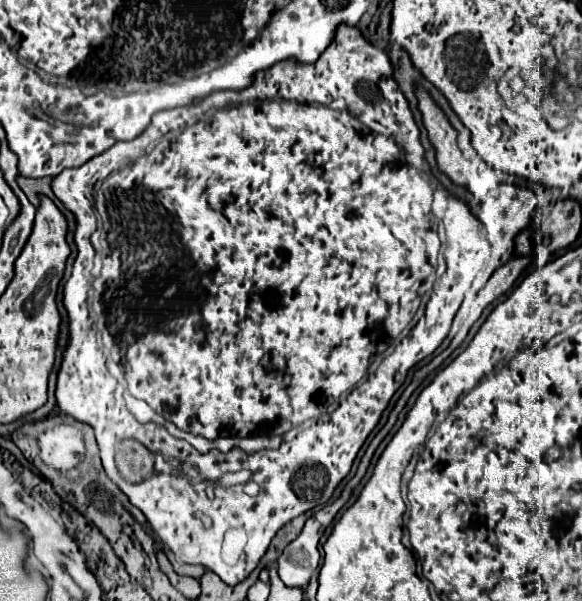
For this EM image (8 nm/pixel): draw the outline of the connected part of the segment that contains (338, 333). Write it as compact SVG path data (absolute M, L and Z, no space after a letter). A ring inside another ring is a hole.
M342 25L342 29L338 29L338 33L336 33L336 37L334 37L334 41L332 41L332 43L330 43L330 45L328 45L328 47L326 47L326 49L324 49L324 53L322 53L322 57L318 57L318 61L316 61L316 63L310 63L310 65L300 65L300 63L294 63L294 61L286 61L286 63L278 63L278 65L274 65L274 67L270 67L270 69L266 69L266 71L262 71L262 73L258 73L258 75L256 75L256 77L254 77L254 81L252 81L252 85L250 85L250 87L248 87L248 89L244 89L244 91L216 91L216 93L212 93L212 95L210 95L210 97L206 97L206 99L204 99L204 101L200 101L200 103L196 103L196 105L192 105L192 107L178 107L178 109L172 109L172 111L166 111L166 113L158 113L158 117L160 117L160 119L162 119L162 121L160 121L160 119L154 119L154 125L150 125L150 127L148 127L148 129L146 129L146 131L144 131L144 133L142 133L142 135L140 135L140 137L136 137L136 139L134 139L134 141L118 141L118 145L114 145L114 149L108 149L108 151L106 151L106 153L100 153L100 155L98 155L98 157L92 157L92 159L90 159L90 161L86 161L86 165L80 165L80 167L78 167L78 169L66 169L66 173L62 173L62 175L58 175L58 177L54 177L54 181L52 181L52 191L54 191L54 195L56 195L56 197L58 197L58 199L60 199L60 201L62 201L62 203L64 203L64 205L66 205L66 209L70 209L70 211L72 211L72 213L74 213L74 215L76 215L76 221L78 221L78 227L76 227L76 233L74 233L74 241L76 241L76 247L78 247L78 257L76 257L76 261L74 261L74 269L72 269L72 275L70 275L70 279L68 279L68 281L66 281L66 285L64 285L64 305L66 305L66 309L68 309L68 315L70 315L70 345L68 345L68 349L66 349L66 353L64 353L64 359L62 359L62 367L60 367L60 371L58 371L58 387L56 387L56 401L58 401L58 407L60 407L60 411L62 411L62 413L66 413L66 415L70 415L70 417L74 417L74 419L76 419L76 421L82 421L82 423L88 423L88 425L90 425L90 427L92 427L92 429L94 429L94 435L96 435L96 441L98 441L98 447L100 447L100 457L102 457L102 465L104 465L104 469L106 469L106 475L108 475L108 477L110 477L110 479L112 479L112 481L114 481L114 483L116 483L116 485L118 485L118 487L120 487L120 489L122 489L122 491L124 491L124 493L126 493L126 495L128 495L128 499L130 499L130 503L132 503L132 505L136 505L136 507L138 507L138 509L140 509L140 511L142 511L142 513L144 513L144 515L146 515L146 519L148 519L148 523L150 523L150 527L152 527L152 531L154 531L154 533L156 533L156 535L158 535L158 537L160 537L160 541L162 541L162 543L164 543L164 545L166 545L166 547L168 547L168 549L170 549L170 551L172 551L172 553L174 553L174 555L176 555L176 559L178 559L178 561L182 561L182 563L188 563L188 565L202 565L202 567L204 567L204 569L210 569L210 571L214 571L214 573L216 573L216 575L218 575L218 577L220 577L220 579L222 579L222 581L224 581L224 583L228 583L228 585L236 585L236 583L240 583L240 581L244 581L244 579L246 579L246 577L248 577L248 575L250 575L250 573L252 573L252 569L254 569L254 567L256 567L256 565L258 565L258 561L260 561L260 559L262 559L262 555L264 555L264 553L266 553L266 549L268 549L268 545L270 545L270 541L272 541L272 537L274 537L274 535L276 535L276 533L278 533L278 529L280 529L280 527L282 527L282 525L286 525L286 523L288 523L288 521L292 521L292 519L294 519L294 517L298 517L298 515L302 515L302 513L306 513L306 511L308 511L308 509L314 509L314 507L320 507L320 505L324 505L324 503L326 503L326 501L328 501L328 499L330 499L330 497L332 497L332 493L334 493L334 489L336 489L336 487L338 487L338 483L340 483L340 481L342 481L342 479L344 479L344 477L346 477L346 475L348 475L348 473L350 473L350 467L352 467L352 463L354 463L354 459L356 459L356 455L358 455L358 451L360 451L360 447L362 447L362 445L364 445L364 441L366 441L366 437L368 437L368 435L370 435L370 433L372 433L372 429L374 429L374 427L376 427L376 425L378 425L378 421L380 421L380 415L382 415L382 411L384 411L384 409L386 409L386 407L388 407L388 401L390 401L390 399L392 399L392 395L394 395L394 393L396 393L396 389L398 389L398 387L400 387L400 385L402 385L402 383L404 383L404 381L405 381L405 379L406 379L406 373L408 373L408 372L409 372L409 370L410 370L410 369L411 369L411 368L412 368L412 365L414 365L414 363L418 363L418 361L420 361L420 359L422 359L422 357L428 357L428 355L430 355L430 353L432 353L432 351L434 351L434 349L436 349L436 347L438 347L438 345L440 345L440 343L442 343L442 341L444 341L444 337L446 337L446 335L448 335L448 331L450 331L450 323L452 323L452 319L454 319L454 313L456 313L456 311L458 311L458 307L460 307L460 303L462 303L462 299L464 299L464 291L466 291L466 289L468 289L468 287L470 287L470 283L472 283L472 279L474 279L474 275L476 275L476 273L478 273L478 271L480 271L480 273L478 273L478 275L476 275L476 279L474 279L474 283L472 283L472 289L474 289L474 291L478 291L478 289L480 289L480 287L482 287L482 285L484 285L484 283L486 283L486 281L488 281L488 277L490 277L490 275L492 275L492 273L494 273L494 271L496 271L496 269L498 269L498 267L500 267L500 265L504 265L504 263L506 263L506 261L508 261L508 259L510 259L510 257L512 257L512 255L514 255L514 237L516 237L516 235L518 235L518 233L520 233L520 231L522 231L522 229L526 229L526 225L530 225L530 221L532 221L532 213L534 213L534 209L532 209L532 211L518 211L518 213L510 213L510 215L502 215L502 213L506 213L506 211L508 211L508 207L506 207L506 203L508 203L508 201L512 201L512 199L514 199L514 197L516 197L516 199L518 199L518 197L522 197L522 195L520 195L520 191L522 191L522 189L520 189L520 187L514 187L514 185L500 185L500 187L498 187L498 189L494 189L494 191L488 191L488 195L490 195L490 197L486 197L486 211L484 211L484 209L480 209L480 213L478 213L478 219L480 219L480 221L482 221L482 223L484 223L484 227L482 227L482 223L480 223L480 221L478 221L478 219L476 219L476 217L474 217L474 215L472 215L472 213L470 213L470 209L468 209L468 207L466 207L466 203L462 203L462 201L460 201L460 199L454 199L454 197L452 197L452 195L448 195L448 193L446 193L446 189L442 189L442 187L438 187L438 189L436 189L436 195L434 195L434 203L432 203L432 189L430 189L430 185L428 185L428 183L426 183L426 181L424 181L424 179L422 179L422 177L420 177L420 175L418 175L418 171L416 171L416 169L414 169L414 167L415 167L415 168L417 168L417 169L419 169L419 170L421 170L421 169L422 169L422 171L424 171L424 170L425 170L425 169L426 169L426 167L425 167L425 164L426 164L426 163L425 163L425 158L424 158L424 155L425 155L425 149L424 149L424 148L423 148L423 146L422 146L422 144L421 144L421 141L420 141L420 131L418 131L418 127L416 127L416 123L414 123L414 119L412 119L412 113L410 113L410 107L408 107L408 101L406 101L406 99L404 99L404 95L402 95L402 91L400 91L400 89L398 89L398 85L396 85L396 81L394 81L394 77L392 77L392 65L390 65L390 59L388 59L388 55L386 55L386 53L384 53L384 51L382 51L382 49L376 49L376 47L374 47L374 45L370 45L370 43L368 43L368 41L366 41L366 39L364 39L364 37L362 37L362 33L360 33L360 29L358 29L358 27L346 27L346 25ZM98 181L100 181L100 189L98 189L98 191L96 191L96 193L98 193L98 195L96 195L96 209L98 209L98 215L100 215L100 219L102 219L102 273L100 273L100 277L98 277L98 279L96 279L96 281L94 281L94 277L93 277L93 276L92 276L92 275L91 275L91 270L92 270L92 269L93 269L93 266L94 266L94 258L95 258L95 255L96 255L96 251L95 251L95 248L94 248L94 246L93 246L93 245L92 245L92 243L90 243L90 237L92 237L92 235L93 235L93 233L94 233L94 231L96 231L96 225L94 225L94 205L92 205L92 199L94 199L94 189L96 189L96 183L98 183ZM430 205L432 205L432 211L431 211L431 212L432 212L432 214L433 214L433 215L434 215L434 217L435 217L435 218L436 218L436 219L437 219L437 221L438 221L438 233L436 233L436 229L434 229L434 223L432 223L432 215L430 215ZM494 225L496 225L496 229L498 229L498 231L500 231L500 229L506 229L506 235L508 235L508 237L512 237L512 247L506 247L506 245L502 245L502 233L498 233L498 235L494 235L494 231L496 231L496 229L492 229L492 227L494 227ZM434 269L435 269L435 273L436 273L436 275L437 275L437 279L436 279L436 283L434 283L434 289L432 289L432 290L430 290L430 291L429 291L429 292L428 292L428 293L426 293L426 294L425 294L425 295L424 295L424 291L422 291L422 287L424 287L424 283L426 283L426 277L428 277L428 275L432 275L432 273L434 273ZM93 281L94 281L94 317L93 317L93 318L92 318L92 317L90 317L90 313L88 313L88 305L86 305L86 301L87 301L87 299L88 299L88 291L89 291L89 289L90 289L90 288L91 288L91 287L92 287L92 284L93 284ZM421 305L423 305L423 306L425 306L425 305L426 305L426 307L424 307L424 313L422 313L422 317L420 317L420 319L418 319L418 321L416 321L416 325L414 325L414 327L412 327L412 329L410 329L410 331L408 331L408 337L404 337L404 339L402 339L402 341L400 341L400 345L396 345L396 349L394 349L394 353L392 353L392 355L390 355L390 357L386 357L386 359L384 359L384 361L382 361L382 363L380 363L380 365L378 365L378 367L376 367L376 371L374 371L374 373L372 373L372 375L368 375L368 377L366 377L366 381L362 381L362 383L360 383L360 379L362 379L362 377L364 377L364 375L366 375L366 371L368 371L368 367L370 367L370 365L372 365L372 361L374 361L374 359L376 359L376 355L378 355L378 353L382 353L382 351L384 351L384 349L386 349L386 341L388 341L388 339L394 339L394 337L398 337L398 335L400 335L400 331L402 331L402 329L404 329L404 327L406 327L406 325L408 325L408 323L410 323L410 321L412 321L412 317L414 317L414 313L416 313L416 311L418 311L418 309L419 309L419 307L420 307L420 306L421 306ZM93 324L94 324L94 325L96 325L96 329L98 329L98 333L100 333L100 335L102 335L102 337L108 337L108 339L110 339L110 341L114 341L114 344L113 344L113 343L112 343L112 344L111 344L111 342L103 342L103 343L104 343L104 344L106 344L106 346L104 346L104 345L101 345L101 344L103 344L103 343L102 343L102 342L100 342L100 343L98 343L98 339L96 339L96 333L94 333L94 329L92 329L92 325L93 325ZM106 359L107 359L107 361L108 361L108 363L109 363L109 364L113 364L113 363L114 363L114 364L115 364L115 363L116 363L116 364L122 364L122 367L124 367L124 379L126 379L126 383L128 383L128 389L130 389L130 393L132 393L132 395L134 395L134 397L130 397L130 393L126 393L126 397L122 397L122 393L124 393L124 387L122 387L122 385L118 385L118 383L116 383L116 379L114 379L114 377L112 377L112 375L110 375L110 373L108 373L108 367L106 367ZM306 419L318 419L318 421L316 421L316 423L314 423L314 425L312 425L312 427L308 427L308 429L304 429L304 431L302 431L302 433L298 433L298 435L296 435L296 439L292 439L292 441L284 441L284 443L282 443L282 445L280 445L280 441L282 441L282 439L280 439L280 437L278 437L278 435L254 435L254 437L218 437L218 435L250 435L250 433L270 433L270 431L282 431L282 433L284 433L284 431L288 431L288 429L292 429L292 427L296 427L296 425L302 425L302 423L304 423L304 421L306 421ZM122 439L134 439L134 441L140 441L140 443L142 443L142 445L144 445L144 447L148 447L148 451L150 451L150 453L152 453L152 457L154 457L154 471L152 471L152 475L150 475L150 477L146 477L146 479L144 479L144 481L140 481L140 483L130 483L130 481L126 481L126 479L124 479L124 477L122 477L122 475L120 475L120 471L118 471L118 469L116 469L116 459L114 459L114 457L116 457L116 445L118 445L118 441L122 441ZM172 467L180 467L180 469L184 469L184 471L186 471L186 477L182 477L182 479L174 479L174 477L172 477L172 475L170 475L170 469L172 469ZM242 467L244 467L244 469L250 469L250 471L254 471L254 477L252 477L252 481L256 481L256 483L258 483L258 485L260 485L260 495L256 495L256 497L243 497L243 487L241 487L241 486L238 486L238 485L234 485L234 487L233 487L233 490L227 490L227 489L224 489L224 488L221 488L221 487L216 487L216 488L215 488L215 491L214 491L214 495L215 495L215 496L214 496L214 499L210 499L210 497L208 497L208 496L207 496L207 494L206 494L206 492L205 492L205 489L206 489L206 486L207 486L207 484L201 484L201 480L202 480L202 481L210 481L210 479L216 479L216 477L220 477L220 475L222 475L222 473L226 473L226 471L240 471L240 469L242 469ZM230 527L242 527L242 529L244 529L244 531L248 531L248 545L246 545L246 549L244 549L244 553L242 553L242 557L240 557L240 559L238 559L238 563L236 563L236 565L226 565L226 563L224 563L224 561L222 561L222 557L220 557L220 545L222 545L222 535L224 535L224 533L226 533L226 529L230 529Z

